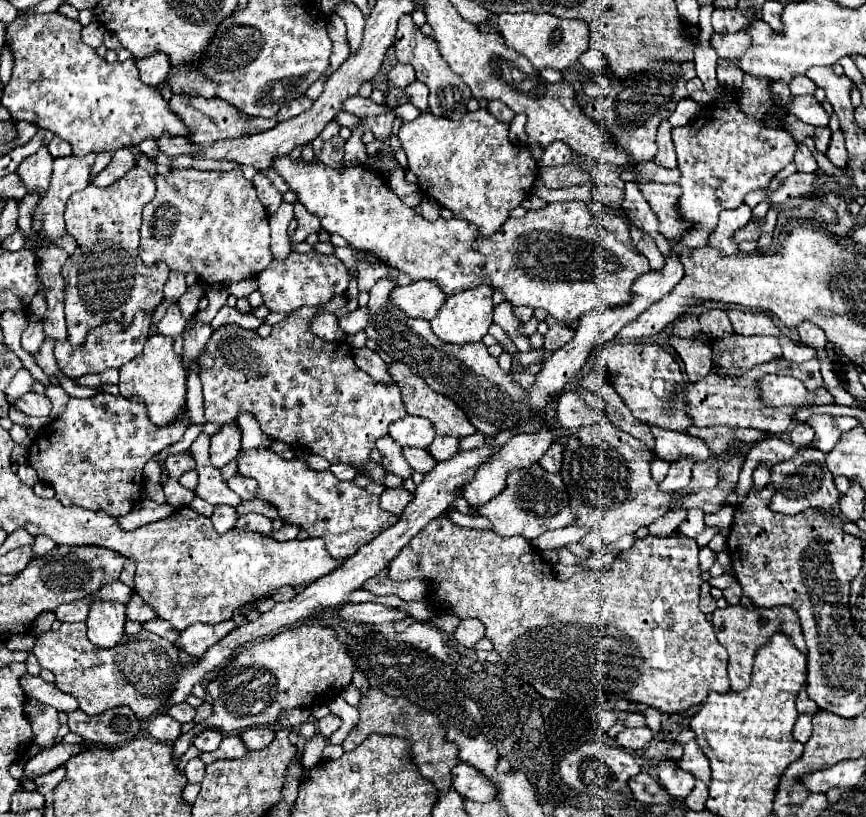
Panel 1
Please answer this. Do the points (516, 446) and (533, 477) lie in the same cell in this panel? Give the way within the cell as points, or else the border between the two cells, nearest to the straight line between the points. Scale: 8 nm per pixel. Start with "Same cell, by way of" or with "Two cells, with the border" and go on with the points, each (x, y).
Two cells, with the border (475, 508), (483, 506), (490, 500), (495, 499), (496, 496), (501, 495), (507, 488), (509, 475), (513, 471), (528, 469), (534, 464), (539, 463)

